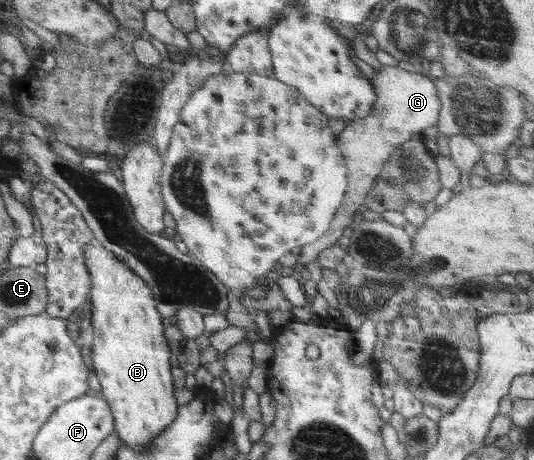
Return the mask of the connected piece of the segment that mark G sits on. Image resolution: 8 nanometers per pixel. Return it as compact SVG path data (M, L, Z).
M384 66L371 80L377 102L369 116L349 122L336 139L337 148L341 151L344 165L348 168L347 190L341 207L337 210L330 227L314 243L301 247L297 262L308 264L314 262L326 248L333 246L342 236L347 226L353 226L355 212L364 208L367 192L375 184L375 178L381 174L385 160L411 140L413 134L422 134L429 126L437 125L441 100L436 82L418 72L407 72L401 68Z

